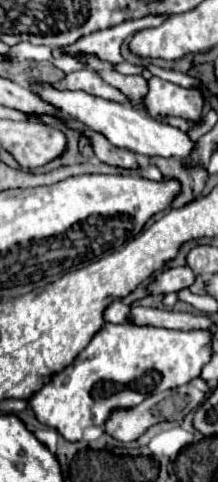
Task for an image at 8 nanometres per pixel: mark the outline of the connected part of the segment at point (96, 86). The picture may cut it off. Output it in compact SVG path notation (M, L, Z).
M81 69L81 71L73 71L69 73L61 83L53 83L57 89L81 89L93 95L99 95L103 99L111 99L111 101L119 101L119 103L127 103L127 99L123 97L123 93L111 85L107 85L95 71L91 69Z

